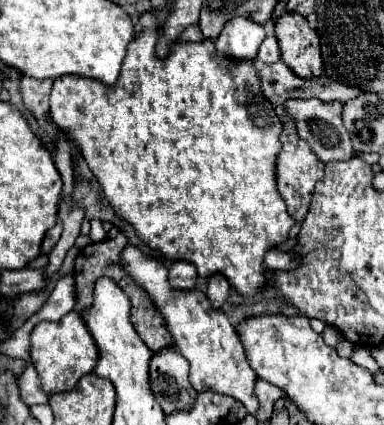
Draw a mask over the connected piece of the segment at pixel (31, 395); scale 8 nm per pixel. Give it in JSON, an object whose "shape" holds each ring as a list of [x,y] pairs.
{"shape":[[[28,364],[26,370],[22,372],[22,376],[18,378],[18,390],[20,390],[20,400],[26,406],[36,406],[36,404],[48,402],[48,394],[44,394],[40,390],[40,382],[38,382],[38,376],[36,376],[36,370],[32,364]]]}

